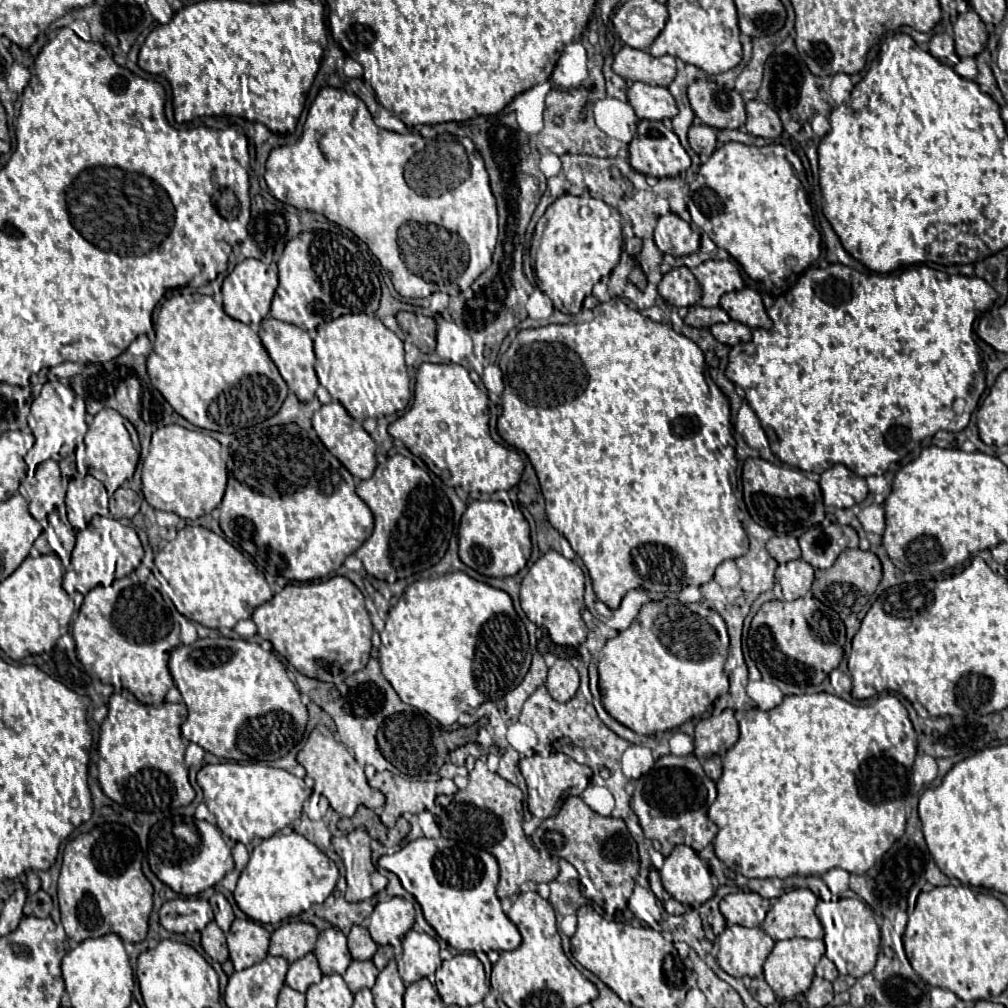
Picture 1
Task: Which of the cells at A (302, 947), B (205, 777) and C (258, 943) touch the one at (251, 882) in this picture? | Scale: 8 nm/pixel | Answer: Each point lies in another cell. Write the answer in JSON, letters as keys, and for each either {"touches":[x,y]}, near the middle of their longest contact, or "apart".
{"A":{"touches":[287,919]},"B":{"touches":[271,835]},"C":{"touches":[255,920]}}

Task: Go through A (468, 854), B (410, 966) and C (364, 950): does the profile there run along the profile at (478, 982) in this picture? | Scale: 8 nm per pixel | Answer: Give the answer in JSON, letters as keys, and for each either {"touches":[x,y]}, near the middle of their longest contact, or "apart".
{"A":{"touches":[464,951]},"B":{"touches":[439,966]},"C":"apart"}

